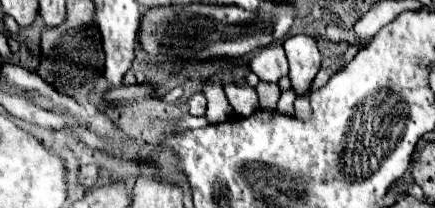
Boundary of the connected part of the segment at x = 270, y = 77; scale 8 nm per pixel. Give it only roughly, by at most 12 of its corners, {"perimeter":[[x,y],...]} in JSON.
{"perimeter":[[283,45],[259,49],[251,71],[267,83],[289,73]]}

